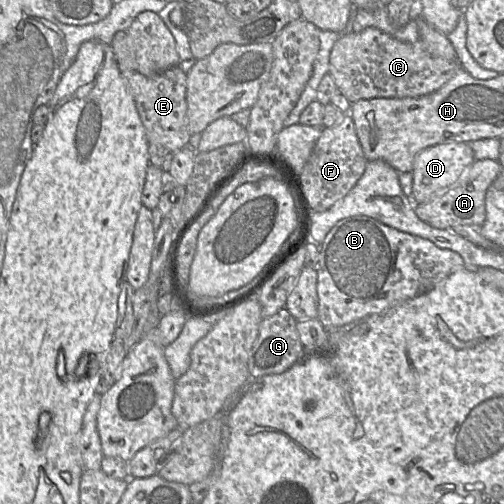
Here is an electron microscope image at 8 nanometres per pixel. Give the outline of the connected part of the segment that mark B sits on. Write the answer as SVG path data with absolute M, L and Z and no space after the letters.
M363 215L342 219L319 246L317 319L328 332L334 331L412 301L465 267L458 253L376 219Z

